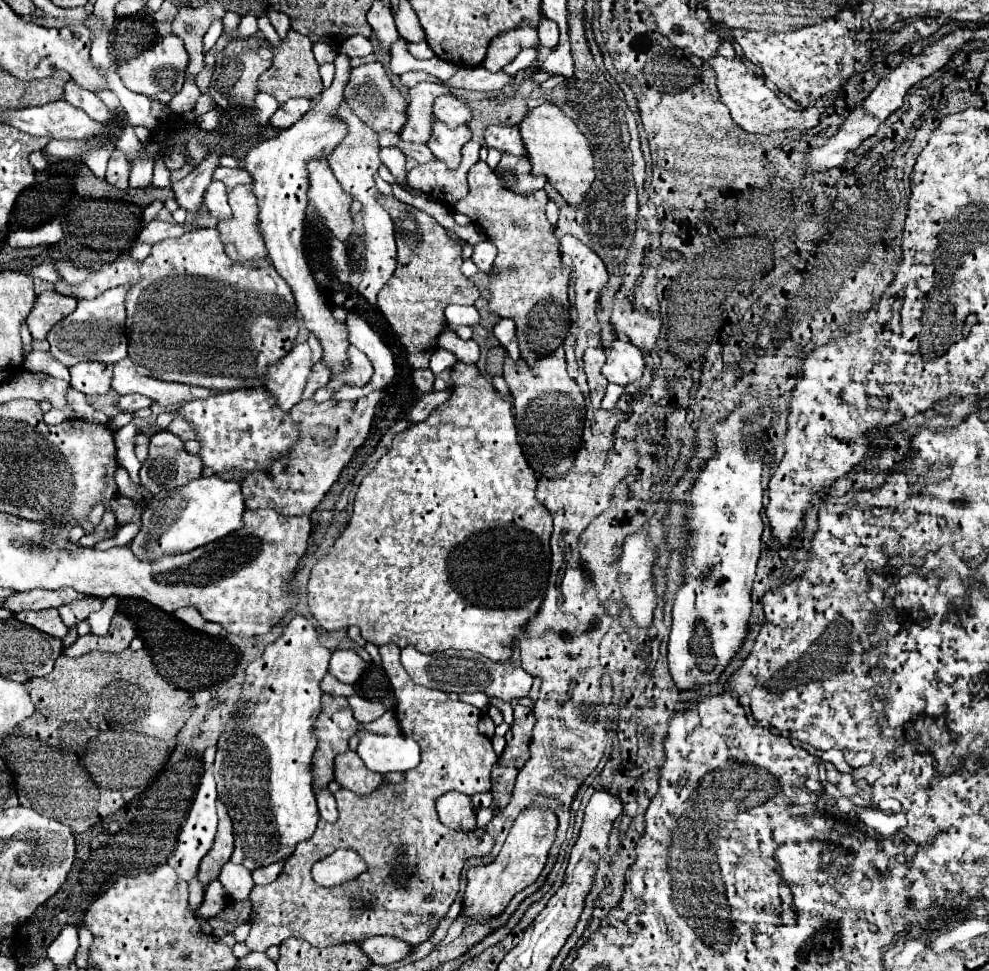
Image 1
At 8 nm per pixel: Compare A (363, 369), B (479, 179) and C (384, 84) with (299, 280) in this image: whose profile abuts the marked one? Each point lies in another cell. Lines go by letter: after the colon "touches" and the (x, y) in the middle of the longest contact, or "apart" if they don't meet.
A: touches (345, 363)
B: apart
C: touches (345, 83)

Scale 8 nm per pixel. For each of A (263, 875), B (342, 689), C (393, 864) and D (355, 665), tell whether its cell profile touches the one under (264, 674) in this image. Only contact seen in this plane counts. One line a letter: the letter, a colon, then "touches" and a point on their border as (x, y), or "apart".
A: touches (269, 864)
B: touches (320, 682)
C: touches (304, 839)
D: touches (329, 661)

